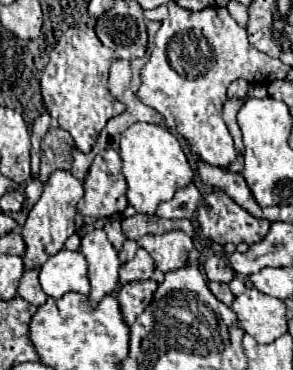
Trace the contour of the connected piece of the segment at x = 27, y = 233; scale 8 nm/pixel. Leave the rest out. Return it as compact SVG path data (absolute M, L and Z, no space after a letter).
M54 171L50 175L48 183L44 185L42 197L32 207L32 211L28 213L26 225L20 229L20 235L26 243L26 253L22 255L26 271L28 269L40 269L42 263L50 255L58 253L64 247L64 241L76 233L74 215L76 215L76 203L82 199L82 195L84 195L82 183L70 171Z

